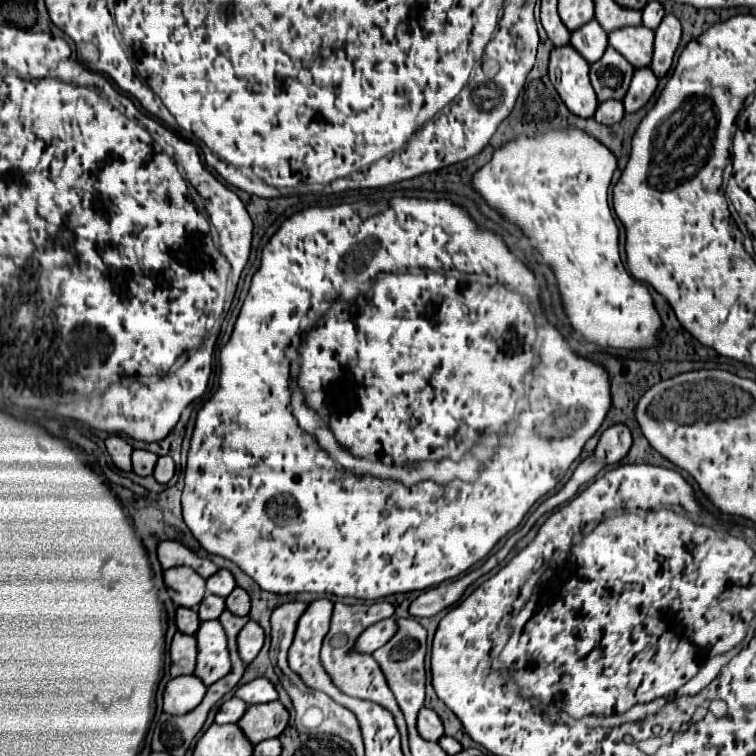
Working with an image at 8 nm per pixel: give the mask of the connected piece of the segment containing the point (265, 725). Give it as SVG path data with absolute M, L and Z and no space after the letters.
M267 702L249 706L237 724L253 744L259 744L267 738L277 738L287 728L287 722L287 708L281 702Z

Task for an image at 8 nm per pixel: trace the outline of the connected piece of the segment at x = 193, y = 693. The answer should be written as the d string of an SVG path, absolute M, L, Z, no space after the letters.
M177 676L167 682L163 692L163 710L167 714L187 714L191 712L205 696L207 686L197 676Z

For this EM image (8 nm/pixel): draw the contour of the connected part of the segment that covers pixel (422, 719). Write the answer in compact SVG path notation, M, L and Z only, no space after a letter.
M423 708L419 712L417 730L419 730L419 734L425 740L431 740L431 742L437 742L443 736L443 724L441 724L439 716L433 710L429 710L429 708Z

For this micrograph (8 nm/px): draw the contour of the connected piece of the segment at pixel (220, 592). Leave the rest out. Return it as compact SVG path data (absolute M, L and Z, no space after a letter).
M219 570L215 572L209 580L207 580L207 594L215 594L215 596L229 596L235 588L235 578L229 570Z

